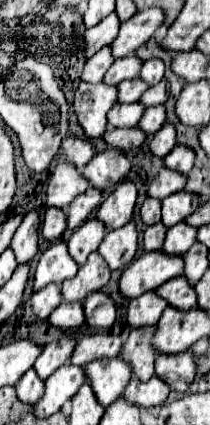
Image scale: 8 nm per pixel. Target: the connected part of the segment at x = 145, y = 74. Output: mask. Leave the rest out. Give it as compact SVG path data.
M148 59L144 61L144 67L140 71L140 79L144 79L148 85L156 85L164 77L164 61L162 59Z

